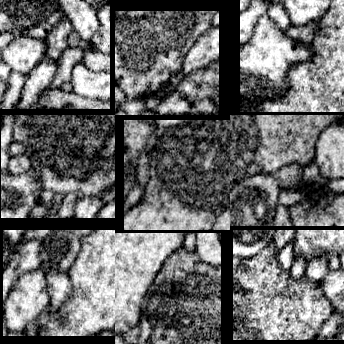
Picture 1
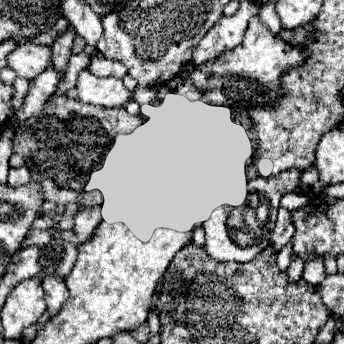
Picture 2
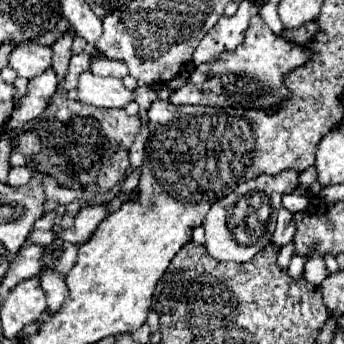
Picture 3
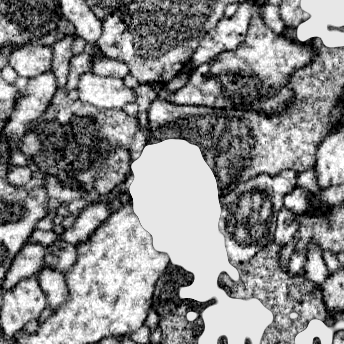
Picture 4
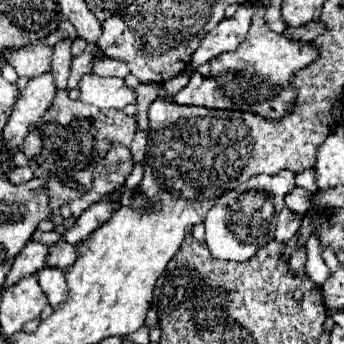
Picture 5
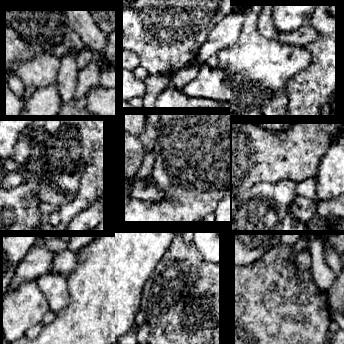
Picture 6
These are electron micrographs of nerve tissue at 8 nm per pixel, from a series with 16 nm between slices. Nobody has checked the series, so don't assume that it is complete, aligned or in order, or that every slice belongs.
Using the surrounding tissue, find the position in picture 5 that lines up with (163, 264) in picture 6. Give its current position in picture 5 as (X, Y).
(174, 261)

